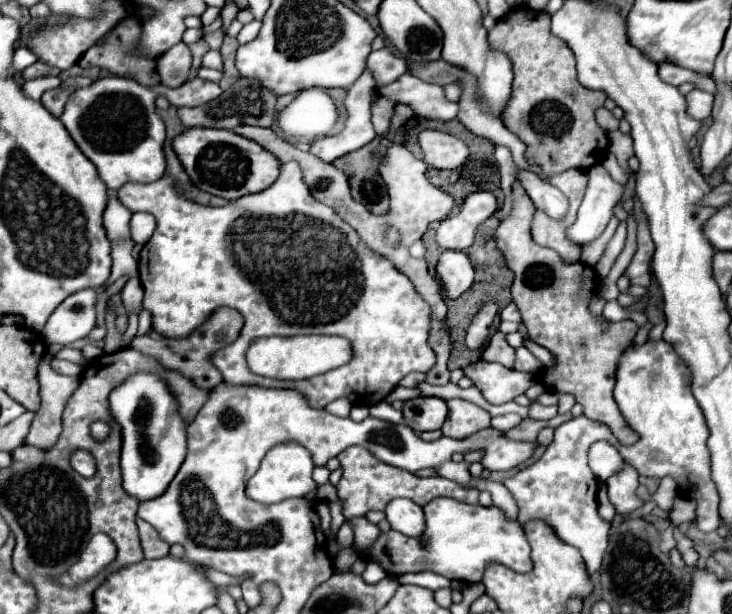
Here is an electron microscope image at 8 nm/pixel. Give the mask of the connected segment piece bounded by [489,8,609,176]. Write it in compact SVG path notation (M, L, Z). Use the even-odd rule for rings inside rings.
M517 8L489 30L491 50L507 54L513 66L513 88L503 110L503 124L527 144L525 158L539 166L545 176L561 174L569 168L591 168L609 152L607 134L595 122L595 110L607 100L605 92L579 84L575 56L563 40L549 30L547 12L531 14Z

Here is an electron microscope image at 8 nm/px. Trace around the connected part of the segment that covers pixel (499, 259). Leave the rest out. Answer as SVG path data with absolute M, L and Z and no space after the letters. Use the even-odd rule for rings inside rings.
M491 216L489 220L485 220L479 230L477 230L477 236L475 236L475 242L471 246L471 262L475 266L475 282L473 286L461 294L457 300L445 300L447 308L449 308L449 314L447 314L447 326L449 326L449 332L451 332L451 341L453 352L451 352L451 360L449 360L449 368L455 370L455 368L465 368L477 360L481 360L481 350L469 350L465 346L465 332L467 332L467 326L471 324L473 316L479 312L479 308L485 304L485 302L495 302L499 306L507 306L511 302L511 282L513 282L513 272L507 268L505 264L505 258L503 254L499 252L497 244L495 244L495 230L499 226L499 218L497 216Z

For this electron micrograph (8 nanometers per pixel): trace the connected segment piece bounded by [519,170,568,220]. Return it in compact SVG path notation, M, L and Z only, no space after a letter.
M521 170L519 172L519 180L523 184L523 188L527 190L529 198L533 200L535 208L545 212L549 218L553 220L563 220L568 210L568 200L549 182L541 180L537 174L529 172L529 170Z

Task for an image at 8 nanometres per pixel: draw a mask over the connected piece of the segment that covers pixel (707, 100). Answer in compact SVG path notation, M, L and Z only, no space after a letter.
M693 90L687 94L687 112L695 120L705 120L711 116L713 110L713 96L703 90Z

